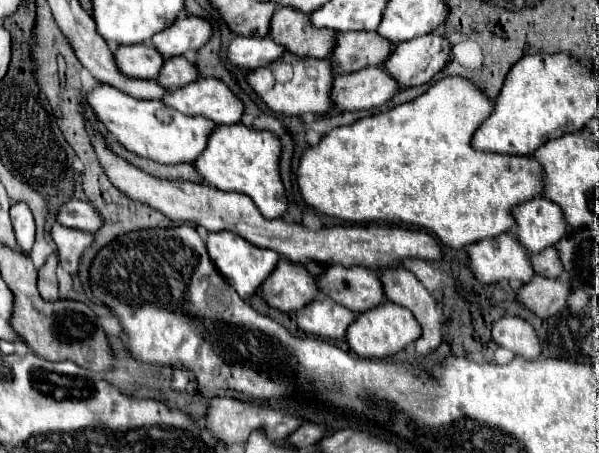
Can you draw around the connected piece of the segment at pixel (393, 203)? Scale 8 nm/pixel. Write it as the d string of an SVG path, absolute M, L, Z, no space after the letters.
M456 76L456 78L440 80L426 94L418 96L412 102L400 104L400 106L396 106L388 112L382 112L382 114L362 118L362 120L358 120L350 126L334 128L316 146L304 150L304 154L300 156L296 180L298 180L302 202L310 210L316 210L316 212L320 212L324 216L332 216L332 218L336 216L336 218L348 220L348 222L388 222L388 224L414 226L414 228L426 230L428 234L436 236L444 246L448 246L452 250L460 250L468 244L474 244L474 242L480 242L480 240L486 240L486 238L496 238L502 232L510 232L510 206L514 206L514 202L524 202L526 198L532 198L532 196L538 194L538 174L534 174L534 162L530 162L528 156L498 156L498 154L490 154L490 152L476 152L470 146L472 134L476 132L480 122L490 116L492 106L494 104L472 82Z

